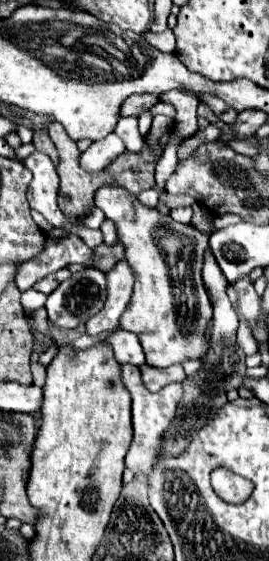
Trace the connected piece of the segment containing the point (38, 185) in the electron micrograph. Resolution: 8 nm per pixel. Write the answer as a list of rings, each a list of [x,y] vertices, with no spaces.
[[[35,151],[25,161],[25,167],[33,173],[33,181],[27,191],[27,199],[31,209],[39,211],[53,227],[65,225],[69,219],[57,205],[59,195],[59,175],[45,153]]]

